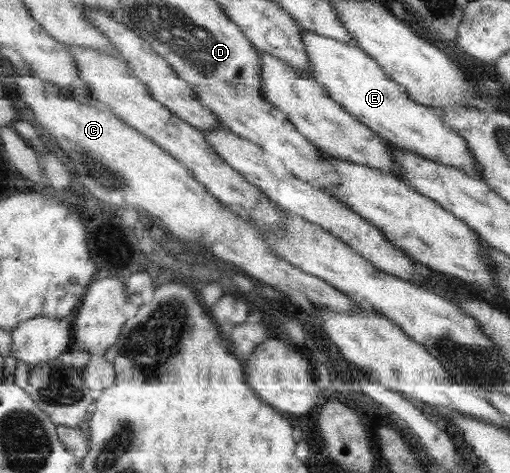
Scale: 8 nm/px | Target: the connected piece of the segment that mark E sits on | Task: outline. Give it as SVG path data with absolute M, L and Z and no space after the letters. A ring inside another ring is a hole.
M307 29L304 30L303 42L306 42L307 52L310 54L310 67L314 70L314 79L326 87L330 97L345 108L347 113L359 118L361 123L367 124L367 127L375 133L383 135L389 144L399 150L419 154L439 164L455 166L455 168L466 171L468 175L483 178L482 168L476 161L475 152L471 151L467 138L463 138L460 132L453 131L447 126L445 118L443 118L444 112L435 107L415 102L415 99L412 99L407 92L407 87L395 82L371 54L367 54L357 45L339 42L334 38Z

